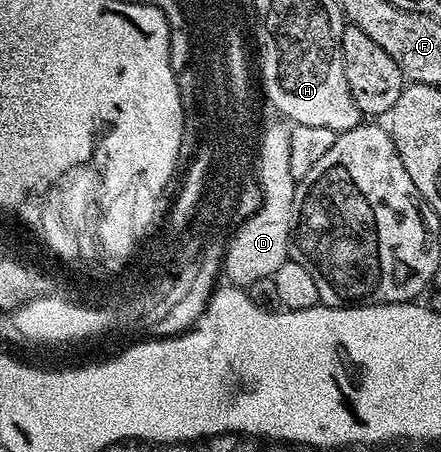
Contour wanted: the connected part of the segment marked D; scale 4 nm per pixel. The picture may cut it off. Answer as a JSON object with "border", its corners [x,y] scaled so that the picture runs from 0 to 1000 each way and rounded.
{"border":[[[599,277],[590,294],[590,334],[580,350],[580,381],[594,420],[592,460],[549,491],[510,549],[506,611],[522,631],[558,642],[590,619],[608,622],[660,566],[660,533],[669,493],[676,400],[660,385],[658,277]]]}

